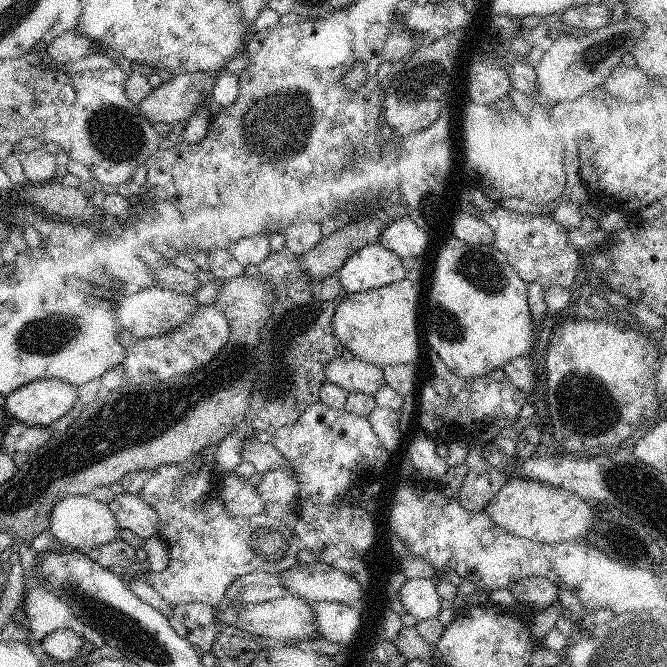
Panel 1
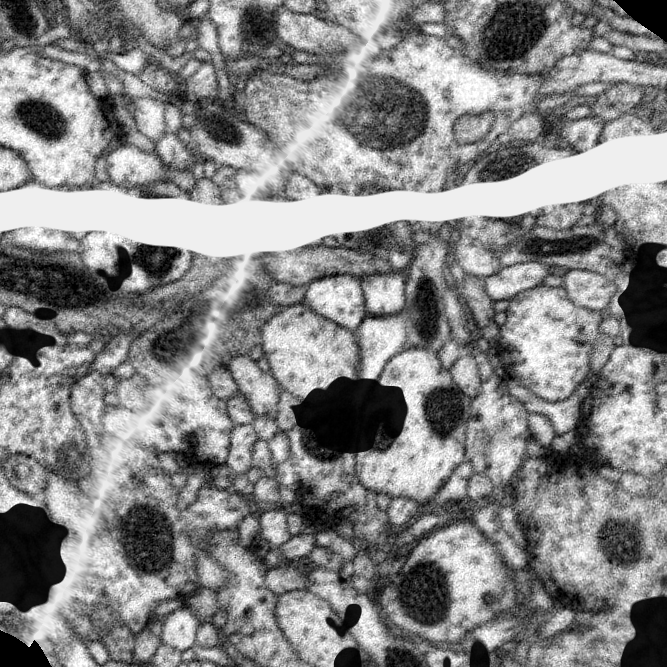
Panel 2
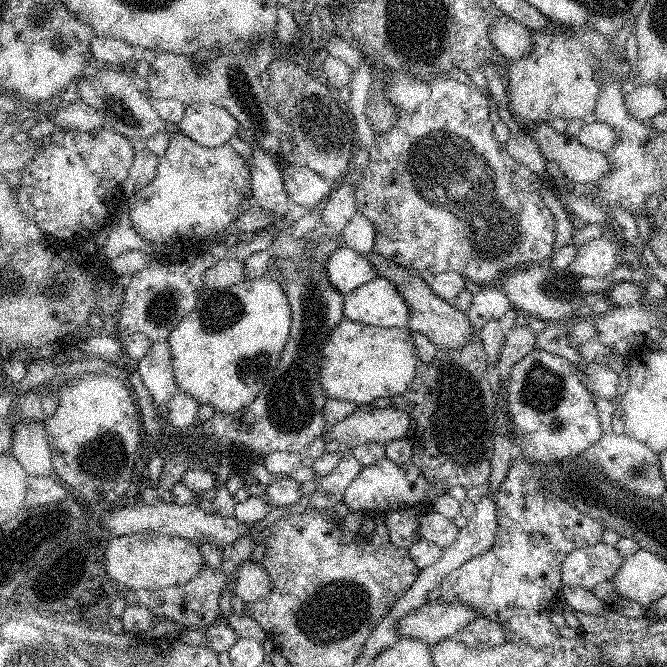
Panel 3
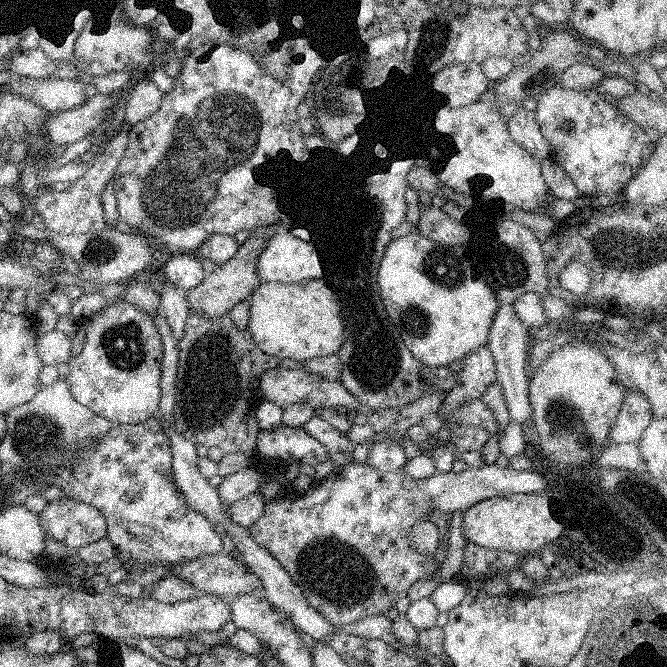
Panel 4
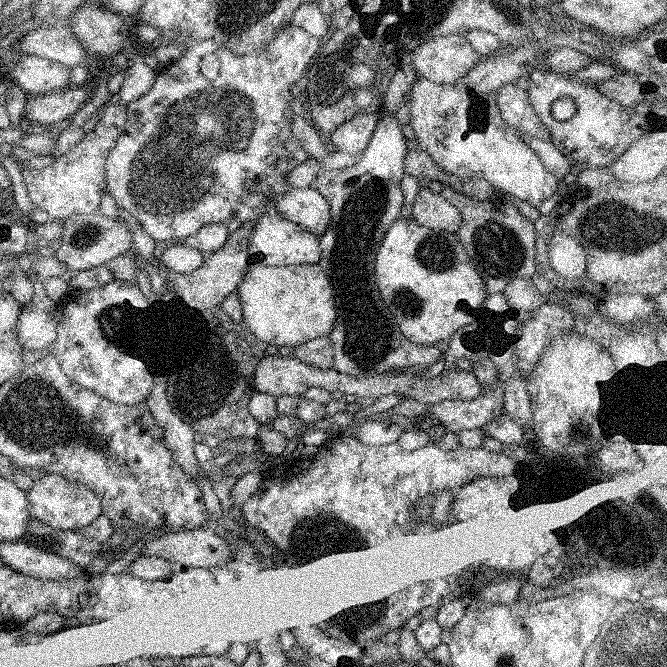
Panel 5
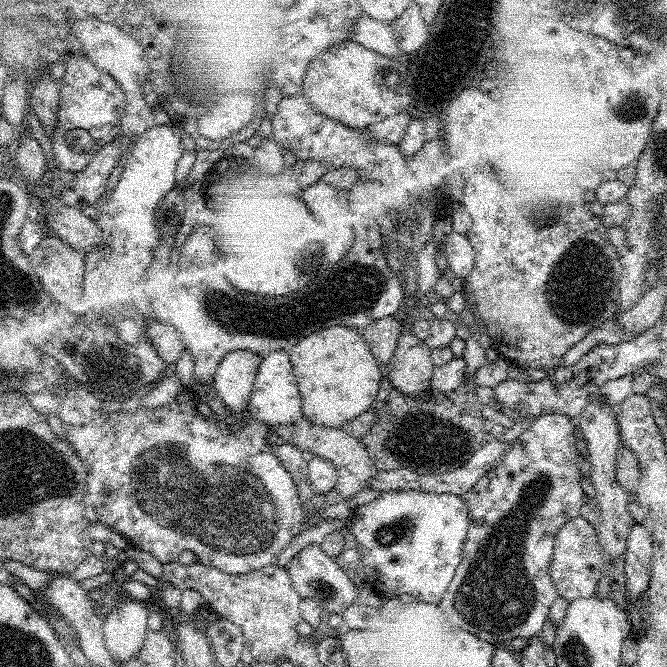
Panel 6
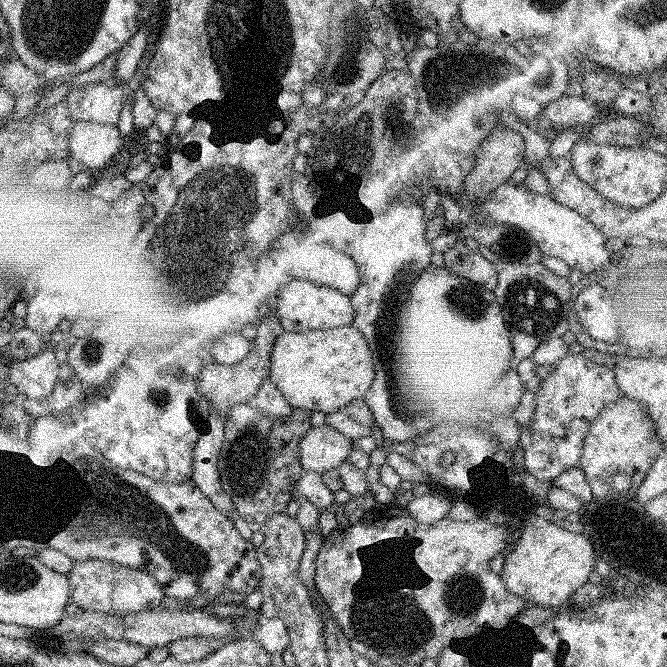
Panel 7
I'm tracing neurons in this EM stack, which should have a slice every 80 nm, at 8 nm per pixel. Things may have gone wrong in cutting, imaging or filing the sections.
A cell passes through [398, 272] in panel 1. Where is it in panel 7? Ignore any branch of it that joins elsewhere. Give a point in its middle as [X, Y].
[303, 307]

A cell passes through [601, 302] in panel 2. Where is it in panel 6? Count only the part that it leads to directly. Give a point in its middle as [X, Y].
[61, 269]

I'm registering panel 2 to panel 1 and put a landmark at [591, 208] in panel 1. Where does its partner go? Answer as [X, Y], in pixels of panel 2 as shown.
[565, 433]

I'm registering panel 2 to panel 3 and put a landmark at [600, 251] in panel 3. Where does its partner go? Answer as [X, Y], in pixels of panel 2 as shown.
[209, 69]

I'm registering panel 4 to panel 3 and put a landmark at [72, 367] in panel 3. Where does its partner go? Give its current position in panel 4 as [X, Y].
[596, 326]

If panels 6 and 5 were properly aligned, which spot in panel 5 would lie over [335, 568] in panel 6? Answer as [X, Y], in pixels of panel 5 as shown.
[93, 262]

